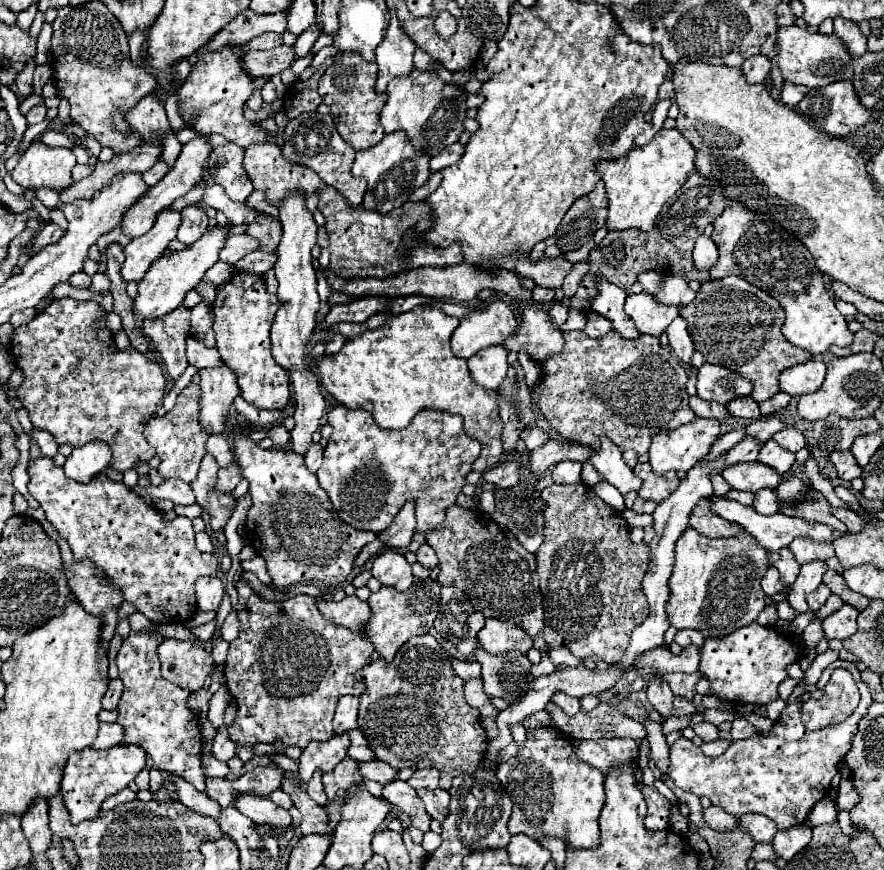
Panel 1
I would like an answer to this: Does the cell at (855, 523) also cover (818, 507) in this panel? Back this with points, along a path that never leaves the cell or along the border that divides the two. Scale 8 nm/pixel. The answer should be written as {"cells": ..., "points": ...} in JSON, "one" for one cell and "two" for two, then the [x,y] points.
{"cells":"two","points":[[831,507],[833,516],[836,516],[840,521],[842,521],[842,523],[844,523],[844,525],[846,525],[846,527],[848,528],[849,532]]}

